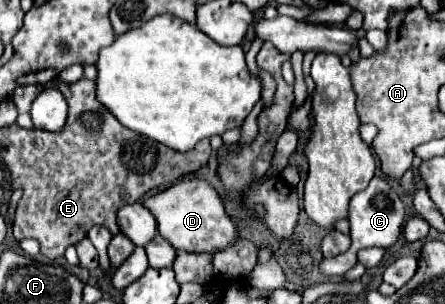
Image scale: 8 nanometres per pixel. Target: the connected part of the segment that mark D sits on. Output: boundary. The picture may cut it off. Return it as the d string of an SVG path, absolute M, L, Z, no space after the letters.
M206 180L176 182L168 190L148 198L144 204L156 216L158 232L174 248L184 252L210 252L214 248L226 248L236 234L236 226L226 214L222 198Z

